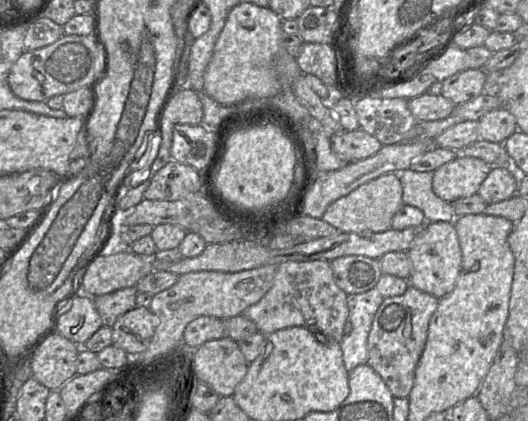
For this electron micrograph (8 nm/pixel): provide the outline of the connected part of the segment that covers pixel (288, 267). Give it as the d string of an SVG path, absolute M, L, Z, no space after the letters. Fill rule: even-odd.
M286 261L277 266L269 291L241 314L252 320L265 336L283 328L306 327L340 343L349 309L346 292L333 279L331 261Z

